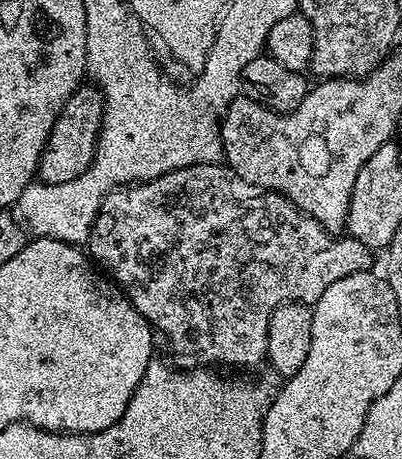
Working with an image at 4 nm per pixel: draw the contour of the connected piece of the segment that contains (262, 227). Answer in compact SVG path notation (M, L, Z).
M224 163L183 166L154 180L134 182L128 186L114 188L103 198L101 209L95 218L87 241L87 252L92 263L125 293L125 297L135 306L135 310L143 314L145 321L160 335L161 332L165 335L165 340L173 351L172 363L182 370L217 366L213 364L222 364L225 368L255 367L260 360L262 363L266 359L267 326L271 322L271 314L275 314L279 306L284 304L312 306L317 303L323 290L327 290L327 286L331 286L334 282L339 282L339 278L347 278L347 274L356 272L367 272L374 267L374 253L366 244L354 240L348 234L334 234L326 231L319 226L319 222L315 222L315 218L299 210L287 198L283 198L278 192L268 192L266 188L249 184Z

